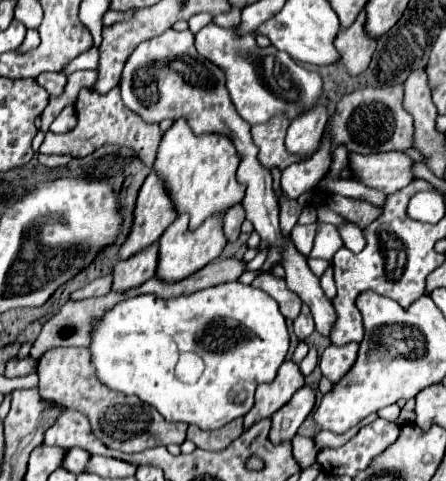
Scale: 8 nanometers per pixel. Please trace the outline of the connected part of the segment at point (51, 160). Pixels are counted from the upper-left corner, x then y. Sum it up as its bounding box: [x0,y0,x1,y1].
[37,154,71,168]

